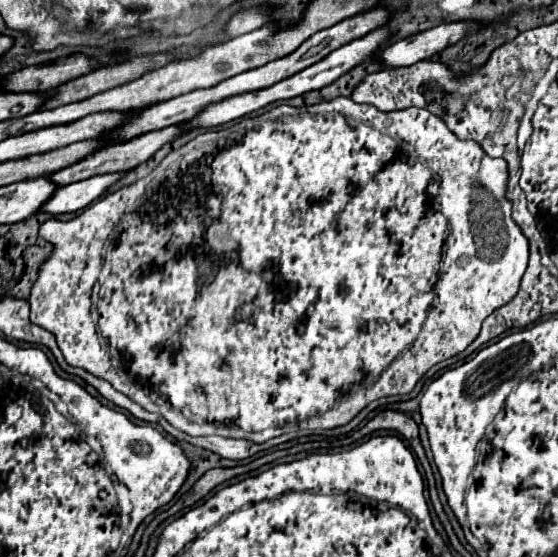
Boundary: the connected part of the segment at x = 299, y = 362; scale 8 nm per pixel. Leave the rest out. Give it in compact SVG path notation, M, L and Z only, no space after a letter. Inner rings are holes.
M337 97L335 101L317 103L313 107L281 105L281 107L275 107L275 109L271 109L271 111L259 115L259 117L247 117L247 119L243 119L243 121L227 127L227 129L199 133L195 139L191 139L183 147L173 149L147 177L143 177L143 179L139 179L139 181L135 181L131 185L125 185L125 187L117 189L115 193L105 195L103 199L93 201L89 207L85 207L71 221L59 221L59 219L45 221L41 225L39 233L41 233L41 237L47 243L53 245L53 251L41 263L39 275L37 275L35 283L31 285L31 293L29 293L31 321L35 325L43 327L45 331L55 333L57 345L59 345L59 349L61 349L61 353L63 353L63 357L65 357L65 361L69 365L81 367L81 369L89 371L91 375L109 381L115 391L125 393L129 399L139 403L143 409L149 409L153 413L163 415L173 427L177 427L177 429L181 429L181 431L185 431L185 433L189 433L193 437L199 437L199 435L223 435L223 437L245 437L245 439L249 439L253 443L265 443L265 441L269 441L273 437L279 437L283 433L289 433L289 431L299 431L299 429L335 429L335 427L347 425L361 409L365 409L375 399L391 397L391 395L409 395L413 391L413 387L417 385L417 381L433 365L437 365L439 361L445 361L449 357L459 355L463 349L467 349L477 339L477 335L481 331L481 323L485 321L487 315L491 315L495 309L507 305L517 295L521 277L523 277L523 273L527 269L529 243L523 237L521 229L511 219L511 203L505 199L505 181L507 181L507 163L503 159L491 159L491 157L487 157L483 153L483 149L475 141L463 141L463 139L459 139L453 131L447 129L445 121L441 117L433 115L427 109L409 107L409 109L403 109L403 111L383 113L383 111L375 109L373 105L359 105L359 103L351 101L349 97ZM95 281L99 281L99 323L93 323L93 319L91 319L91 291L93 291L93 283Z

